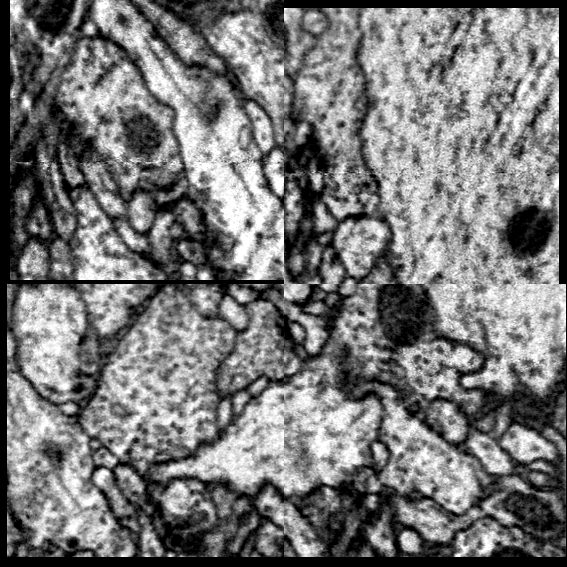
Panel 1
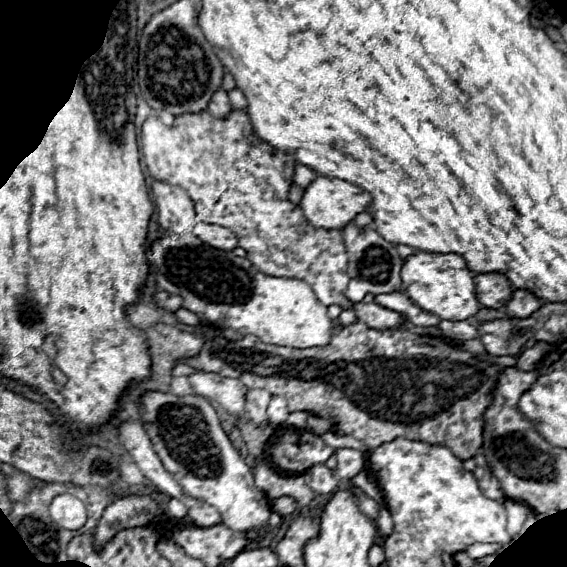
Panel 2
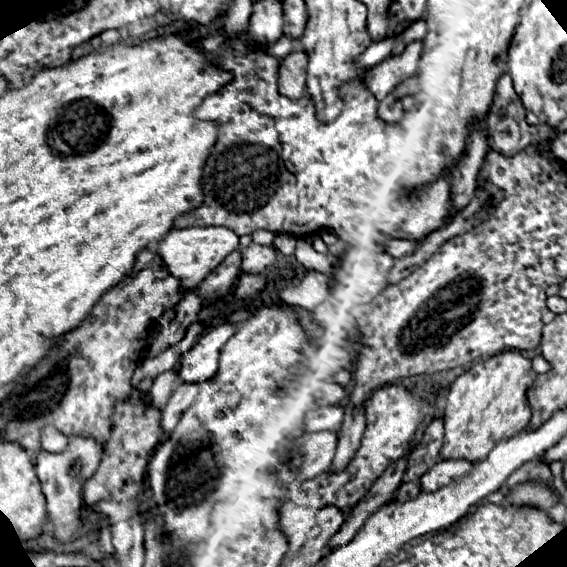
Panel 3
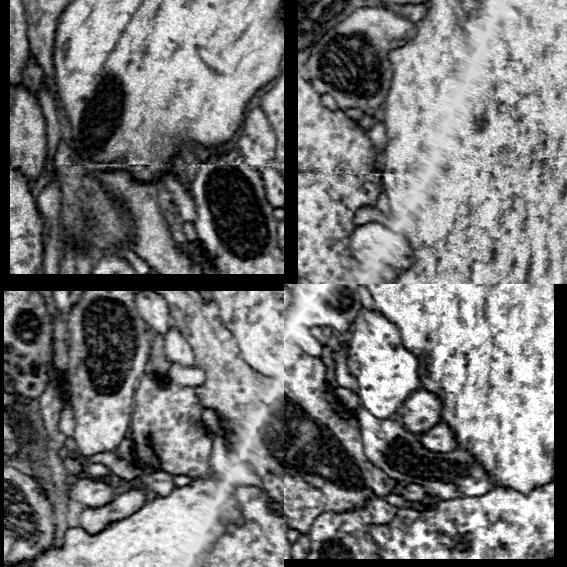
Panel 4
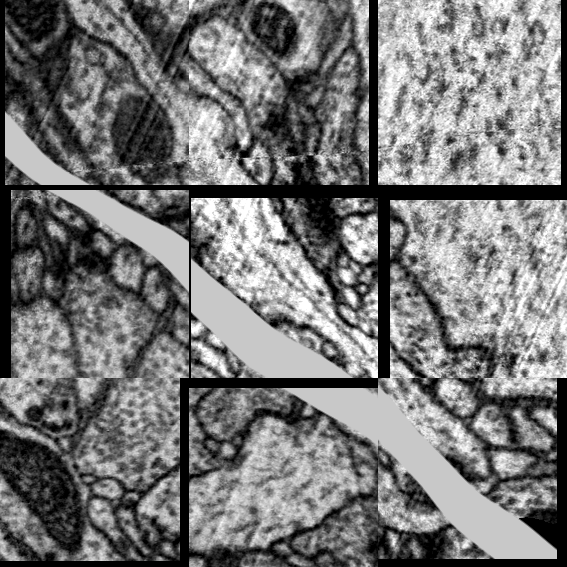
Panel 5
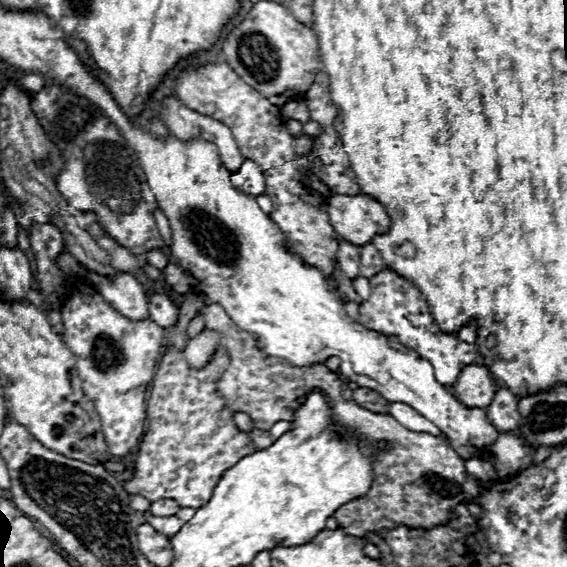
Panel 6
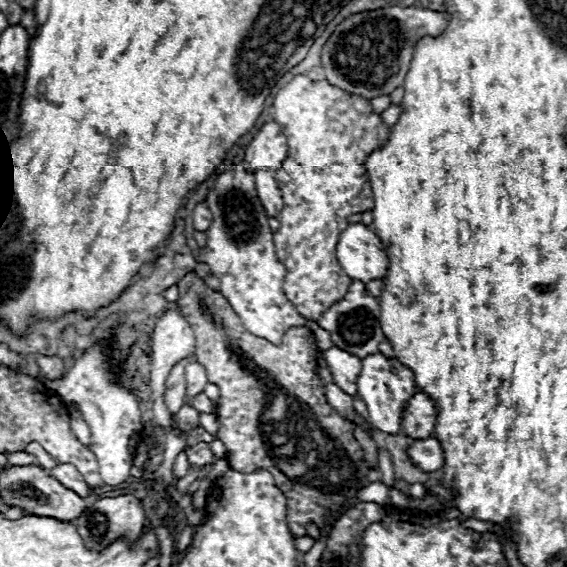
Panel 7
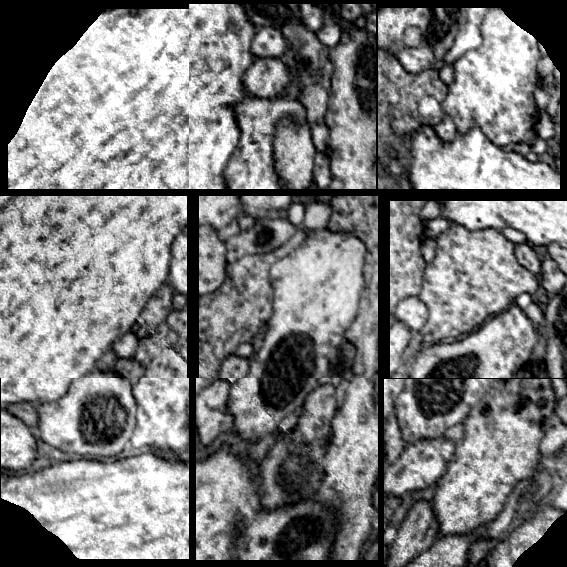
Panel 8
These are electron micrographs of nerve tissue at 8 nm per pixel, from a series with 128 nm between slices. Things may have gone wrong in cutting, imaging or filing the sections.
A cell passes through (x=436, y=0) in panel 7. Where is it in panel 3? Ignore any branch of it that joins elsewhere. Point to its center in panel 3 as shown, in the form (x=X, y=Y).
(x=51, y=439)

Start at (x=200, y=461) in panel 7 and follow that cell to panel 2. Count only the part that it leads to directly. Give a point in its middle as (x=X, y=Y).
(x=318, y=476)

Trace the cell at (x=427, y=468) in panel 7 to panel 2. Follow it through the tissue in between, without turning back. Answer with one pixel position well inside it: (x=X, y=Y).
(x=524, y=304)

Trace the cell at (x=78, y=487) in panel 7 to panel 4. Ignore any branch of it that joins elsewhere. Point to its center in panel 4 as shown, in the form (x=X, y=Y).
(x=92, y=493)

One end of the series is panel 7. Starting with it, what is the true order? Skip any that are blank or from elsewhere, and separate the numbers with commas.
7, 2, 4, 8, 6, 5, 1, 3

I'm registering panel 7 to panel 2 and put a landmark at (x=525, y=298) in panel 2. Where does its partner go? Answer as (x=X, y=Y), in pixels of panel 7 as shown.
(x=442, y=450)

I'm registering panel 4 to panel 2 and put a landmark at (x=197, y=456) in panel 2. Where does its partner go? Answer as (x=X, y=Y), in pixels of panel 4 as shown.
(x=106, y=376)

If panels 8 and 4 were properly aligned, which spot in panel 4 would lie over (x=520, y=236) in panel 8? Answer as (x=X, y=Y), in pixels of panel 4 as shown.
(x=156, y=494)

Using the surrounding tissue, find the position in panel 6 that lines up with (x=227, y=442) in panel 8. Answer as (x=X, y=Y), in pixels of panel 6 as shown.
(x=182, y=139)

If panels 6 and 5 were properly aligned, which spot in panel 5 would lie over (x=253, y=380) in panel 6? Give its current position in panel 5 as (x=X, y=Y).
(x=223, y=399)

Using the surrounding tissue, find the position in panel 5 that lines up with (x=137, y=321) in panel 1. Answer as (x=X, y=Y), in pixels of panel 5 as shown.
(x=133, y=361)

